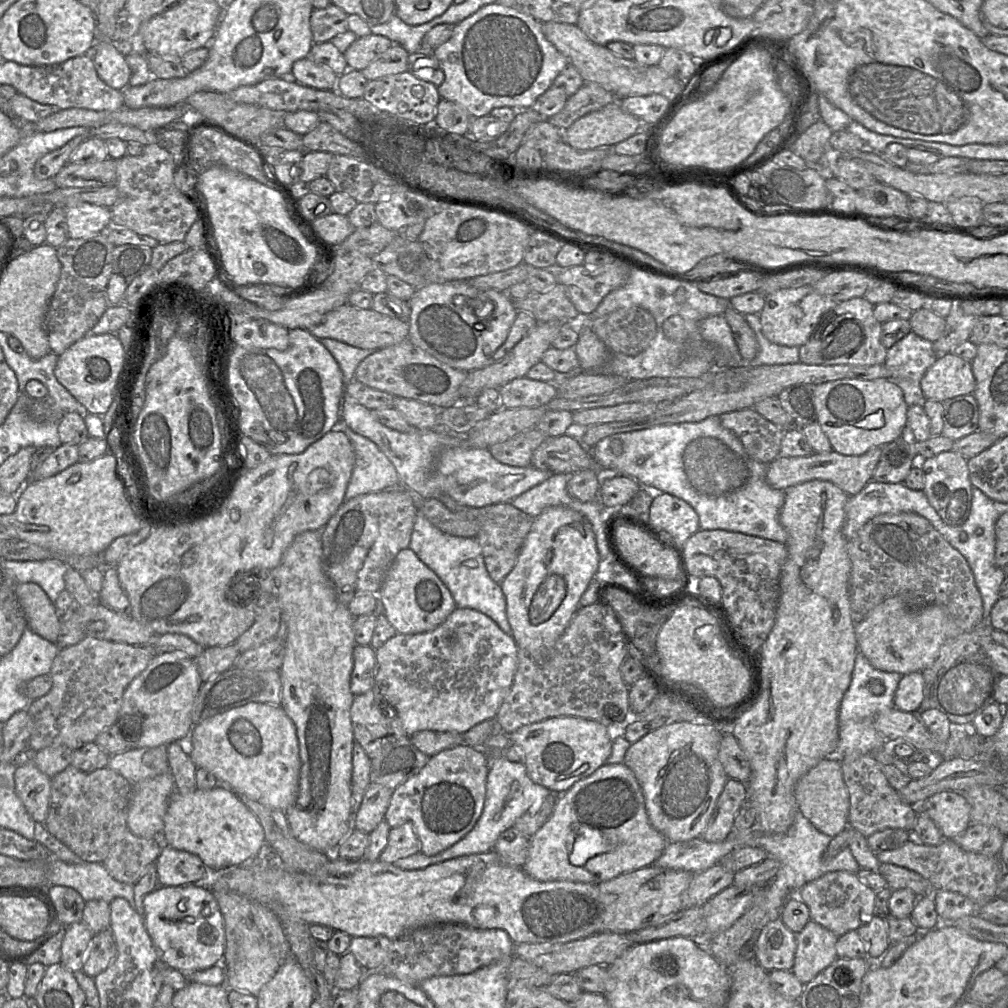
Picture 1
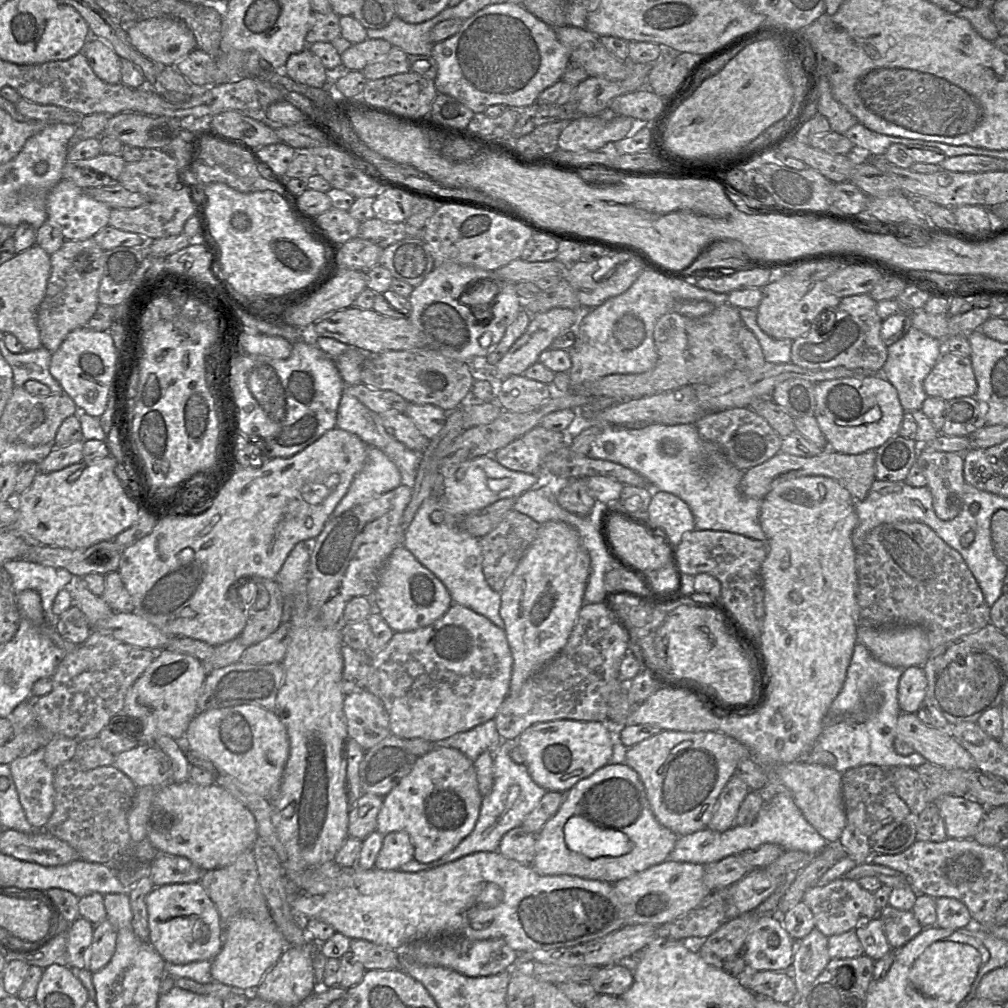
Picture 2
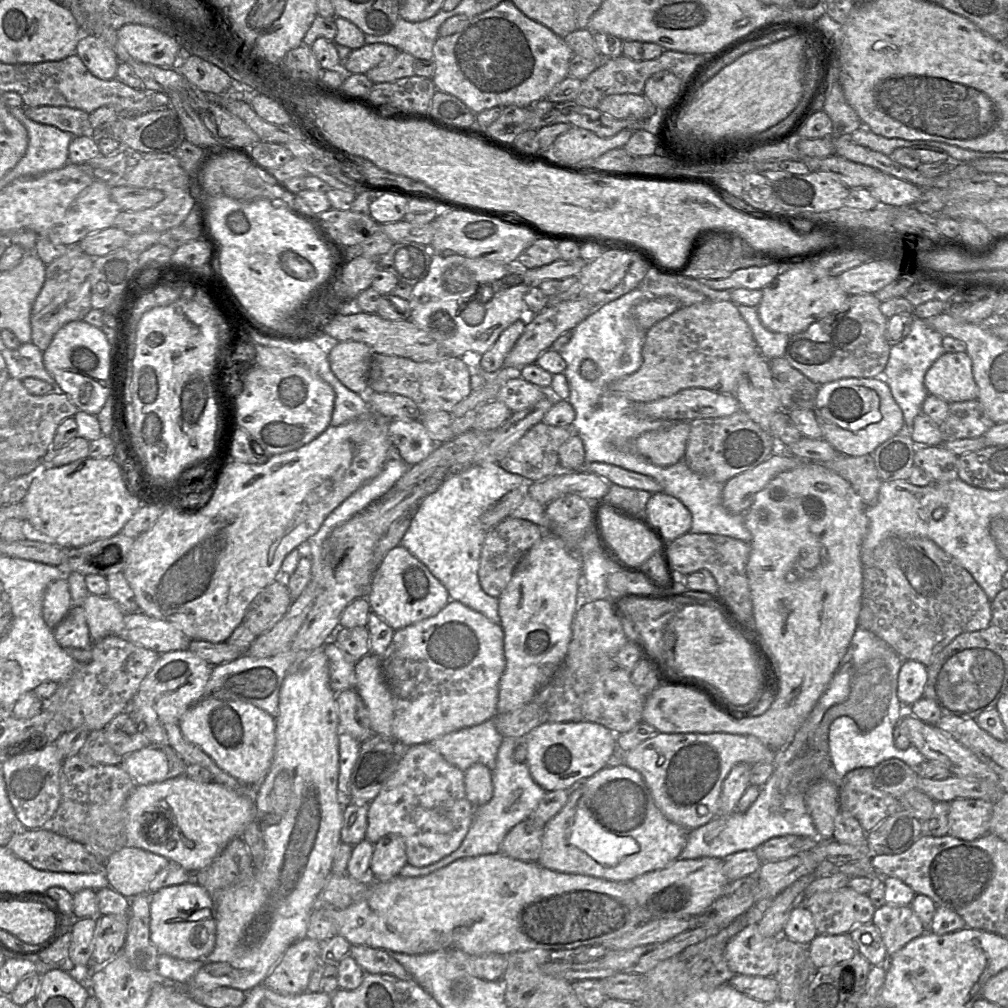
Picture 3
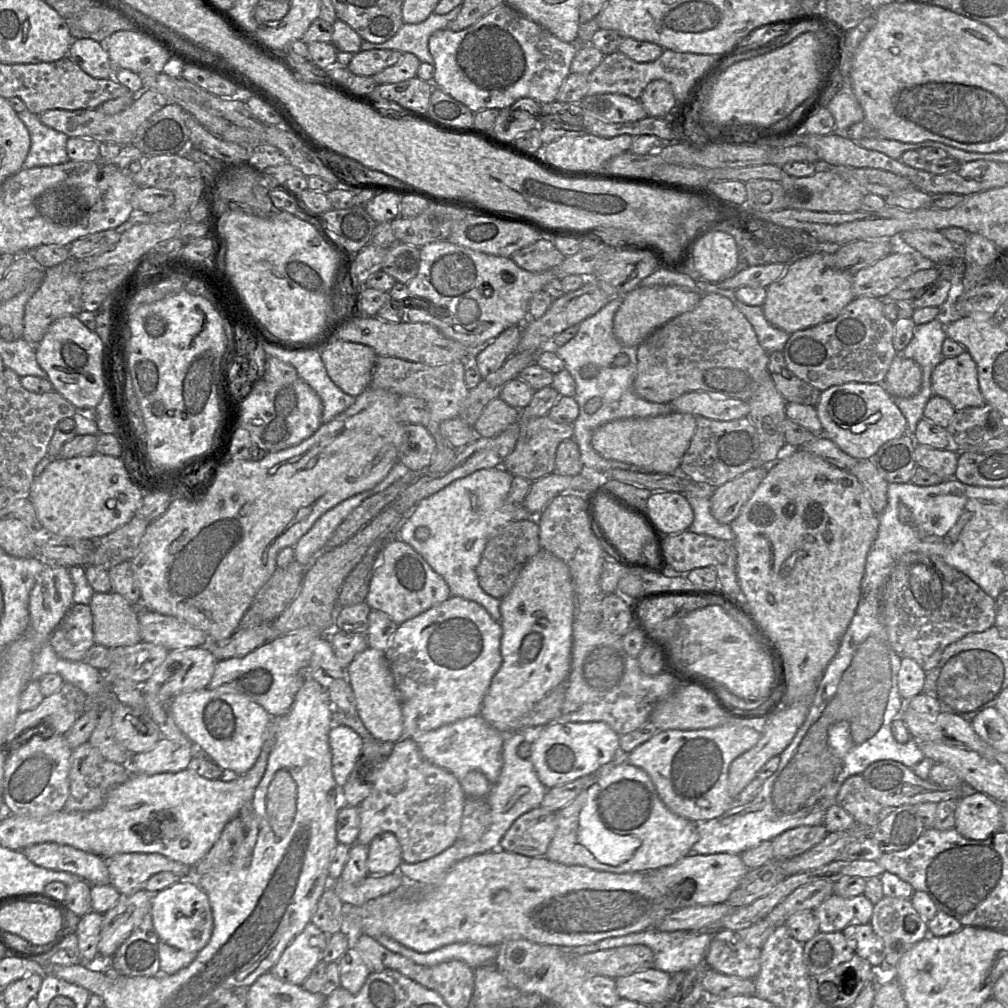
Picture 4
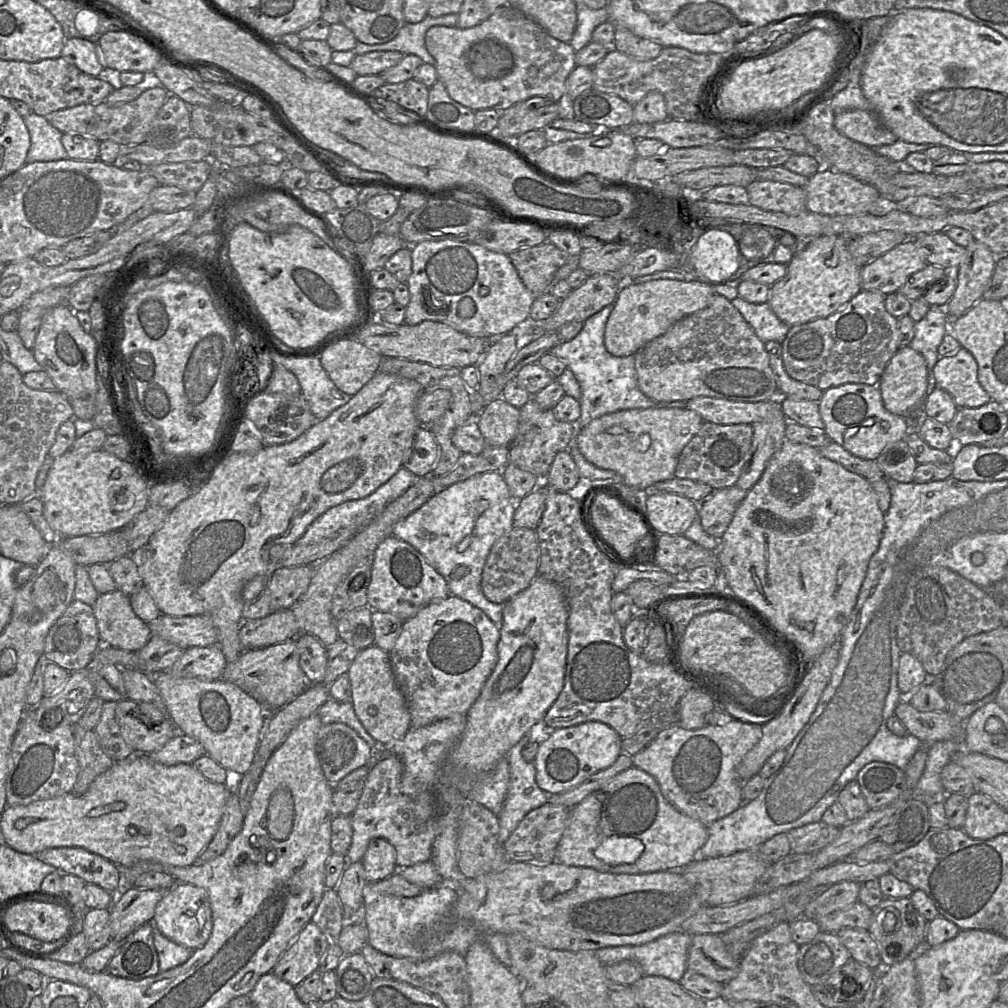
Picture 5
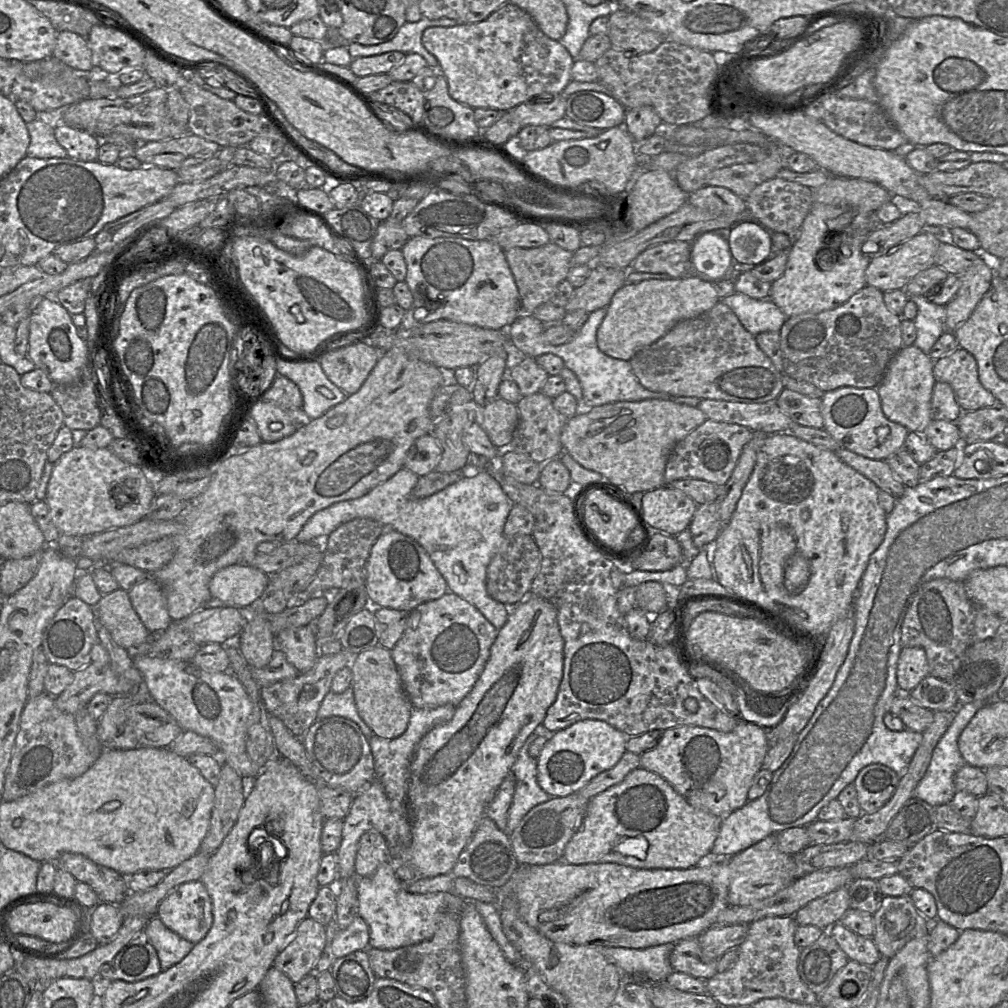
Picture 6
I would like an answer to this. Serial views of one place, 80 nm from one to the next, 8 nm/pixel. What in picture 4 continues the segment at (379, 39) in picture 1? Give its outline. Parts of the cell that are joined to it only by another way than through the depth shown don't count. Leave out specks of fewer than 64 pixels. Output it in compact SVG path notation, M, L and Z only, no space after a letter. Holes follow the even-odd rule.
M372 49L359 51L347 65L353 75L373 76L383 69L396 64L403 53L398 50Z

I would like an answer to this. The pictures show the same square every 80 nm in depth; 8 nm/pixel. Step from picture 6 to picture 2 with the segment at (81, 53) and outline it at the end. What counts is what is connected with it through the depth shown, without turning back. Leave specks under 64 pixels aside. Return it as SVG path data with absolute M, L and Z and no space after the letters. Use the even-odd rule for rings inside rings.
M90 34L89 40L81 52L87 59L93 72L108 84L121 82L121 58L105 39L98 39Z

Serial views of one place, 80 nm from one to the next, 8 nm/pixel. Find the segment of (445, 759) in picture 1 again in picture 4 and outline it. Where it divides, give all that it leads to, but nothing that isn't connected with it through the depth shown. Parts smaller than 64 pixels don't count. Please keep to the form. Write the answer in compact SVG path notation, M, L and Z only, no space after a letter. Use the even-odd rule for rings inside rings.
M402 738L394 744L391 754L378 771L370 794L358 806L360 831L357 843L369 846L377 835L390 832L400 844L403 862L425 861L457 842L466 799L460 782L450 772L424 758L413 739Z

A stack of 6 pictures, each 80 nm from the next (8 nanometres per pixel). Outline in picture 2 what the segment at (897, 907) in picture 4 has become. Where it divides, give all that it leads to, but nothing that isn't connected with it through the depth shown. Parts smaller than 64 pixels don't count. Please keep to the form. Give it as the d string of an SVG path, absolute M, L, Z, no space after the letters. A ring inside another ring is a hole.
M886 906L878 913L891 950L898 950L918 935L923 927L910 911L900 911Z

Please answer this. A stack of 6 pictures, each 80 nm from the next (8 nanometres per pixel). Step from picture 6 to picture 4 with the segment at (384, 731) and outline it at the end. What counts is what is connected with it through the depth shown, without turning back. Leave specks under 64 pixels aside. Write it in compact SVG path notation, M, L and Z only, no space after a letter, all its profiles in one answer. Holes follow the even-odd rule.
M367 647L347 667L345 678L355 698L357 716L371 737L383 743L395 744L401 740L403 738L401 701L385 652Z

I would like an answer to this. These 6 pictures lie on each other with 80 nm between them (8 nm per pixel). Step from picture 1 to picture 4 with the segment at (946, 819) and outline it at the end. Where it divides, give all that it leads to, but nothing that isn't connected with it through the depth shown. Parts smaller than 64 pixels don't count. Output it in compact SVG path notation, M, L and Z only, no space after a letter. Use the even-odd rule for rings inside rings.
M970 791L958 800L955 827L971 840L985 840L1003 829L1001 805L984 793Z

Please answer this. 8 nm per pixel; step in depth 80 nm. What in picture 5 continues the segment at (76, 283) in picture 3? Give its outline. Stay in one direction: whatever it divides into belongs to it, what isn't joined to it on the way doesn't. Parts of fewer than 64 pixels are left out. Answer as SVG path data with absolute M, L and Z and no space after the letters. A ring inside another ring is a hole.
M70 286L47 288L34 293L18 310L17 333L24 346L32 350L42 318L53 307L68 305Z

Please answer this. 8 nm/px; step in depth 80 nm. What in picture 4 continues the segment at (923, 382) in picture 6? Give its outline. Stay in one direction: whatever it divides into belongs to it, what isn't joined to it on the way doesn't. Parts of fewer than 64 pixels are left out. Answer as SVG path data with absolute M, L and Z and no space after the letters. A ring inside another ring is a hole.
M896 355L885 375L883 386L892 397L908 398L918 393L922 369L912 359Z

